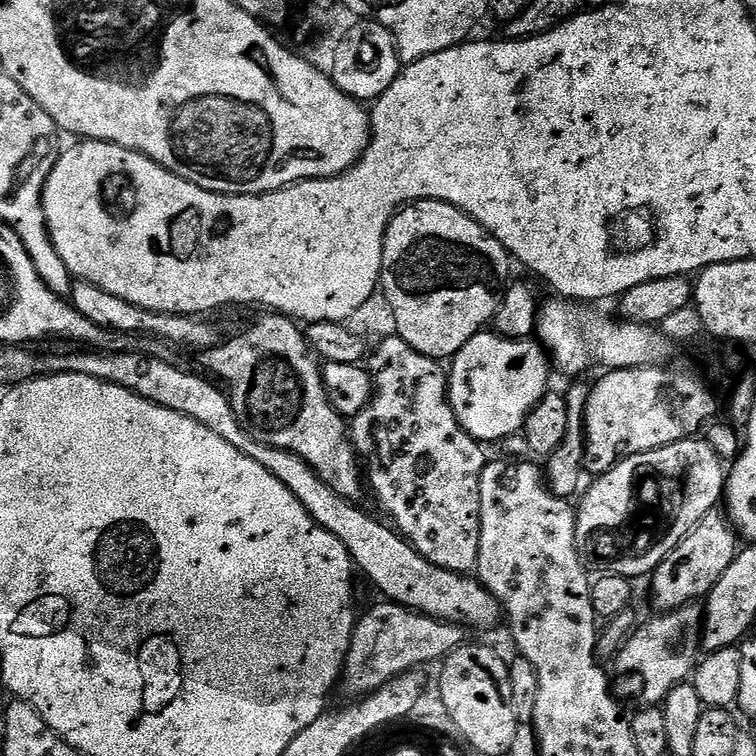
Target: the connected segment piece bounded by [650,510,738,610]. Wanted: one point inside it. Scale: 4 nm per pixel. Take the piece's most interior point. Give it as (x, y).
(688, 574)

